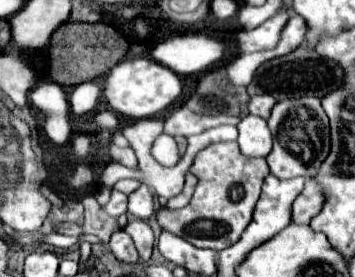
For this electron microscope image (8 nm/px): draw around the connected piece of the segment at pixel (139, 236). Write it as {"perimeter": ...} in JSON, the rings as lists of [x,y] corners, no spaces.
{"perimeter":[[[134,219],[124,227],[124,231],[130,233],[130,237],[134,239],[142,261],[148,261],[152,255],[152,247],[154,247],[154,233],[152,233],[150,225],[142,219]]]}

